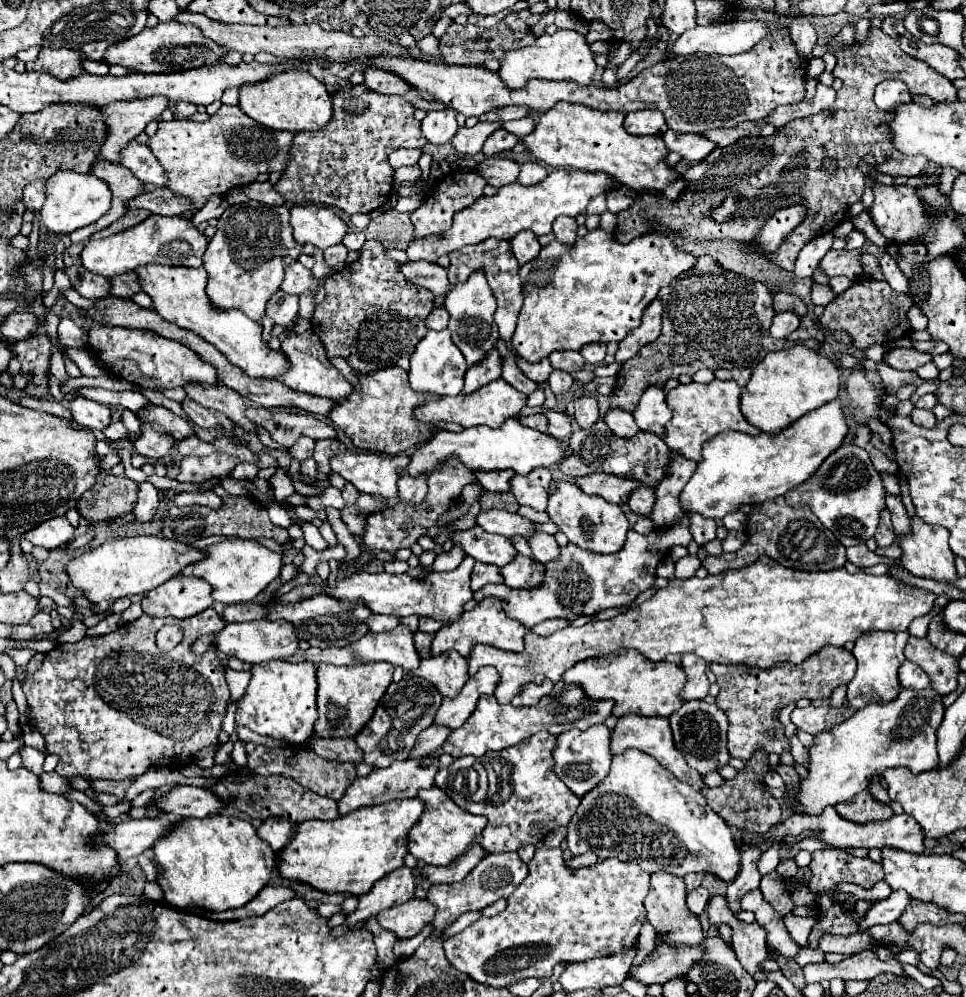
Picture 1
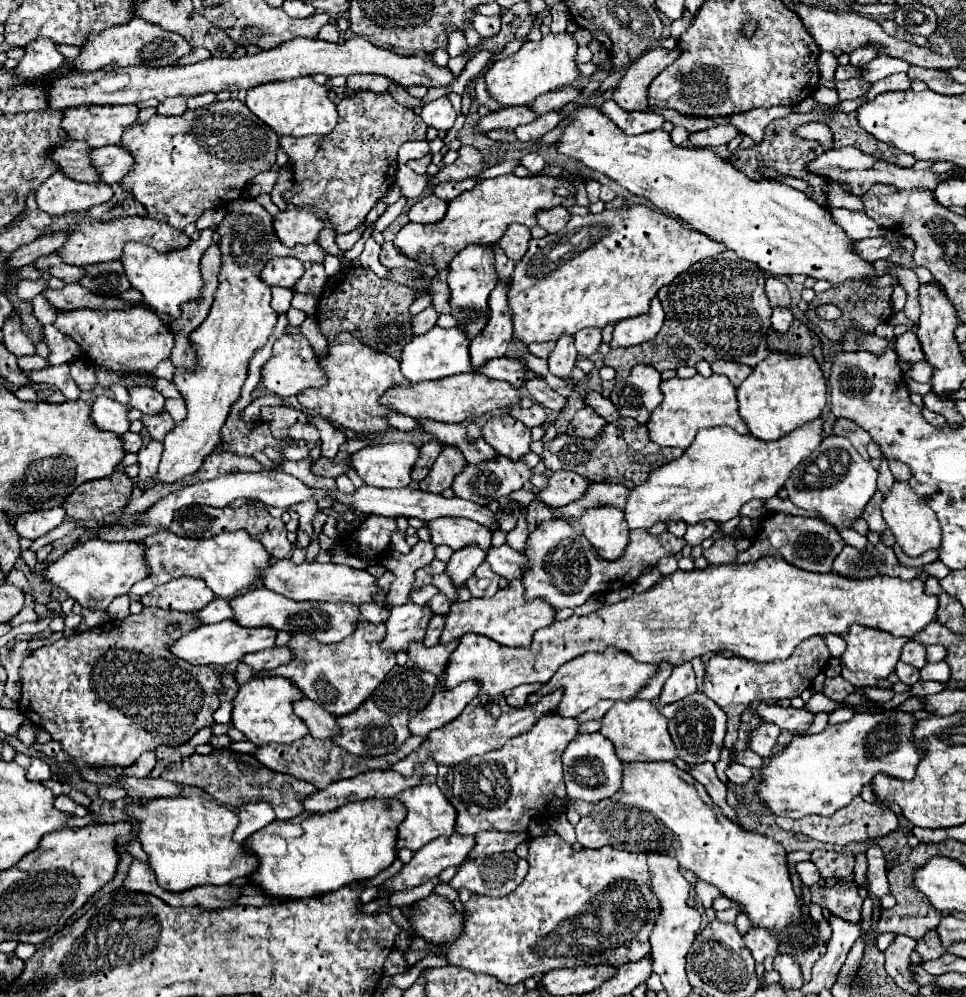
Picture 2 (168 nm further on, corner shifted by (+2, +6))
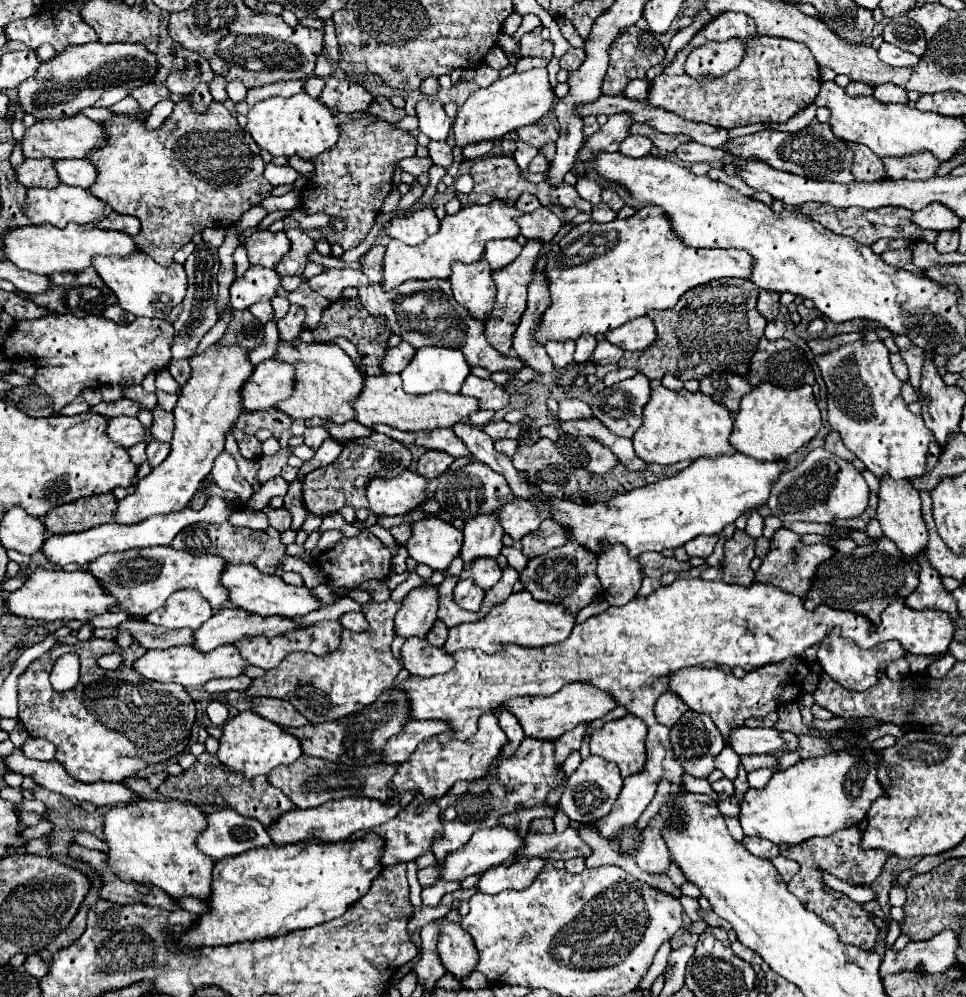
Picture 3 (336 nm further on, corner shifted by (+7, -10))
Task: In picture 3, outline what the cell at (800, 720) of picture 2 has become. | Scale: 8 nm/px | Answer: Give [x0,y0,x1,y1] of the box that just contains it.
[729,728,785,754]

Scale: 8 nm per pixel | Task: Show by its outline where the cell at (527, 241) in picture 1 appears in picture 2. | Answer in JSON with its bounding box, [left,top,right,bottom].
[498,224,530,262]

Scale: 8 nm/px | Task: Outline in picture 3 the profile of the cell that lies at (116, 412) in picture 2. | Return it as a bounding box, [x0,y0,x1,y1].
[107,416,145,448]

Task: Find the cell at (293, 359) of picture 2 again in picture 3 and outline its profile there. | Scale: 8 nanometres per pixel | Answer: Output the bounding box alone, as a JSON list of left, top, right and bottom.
[241,360,295,412]

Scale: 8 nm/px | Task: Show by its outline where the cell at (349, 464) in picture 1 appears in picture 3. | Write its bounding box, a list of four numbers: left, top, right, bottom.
[367,470,431,516]

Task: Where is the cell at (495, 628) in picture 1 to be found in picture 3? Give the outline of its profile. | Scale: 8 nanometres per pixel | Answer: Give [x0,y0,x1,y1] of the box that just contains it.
[445,590,577,654]

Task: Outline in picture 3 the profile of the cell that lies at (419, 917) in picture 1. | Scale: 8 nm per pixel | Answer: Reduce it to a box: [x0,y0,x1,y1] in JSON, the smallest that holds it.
[439,920,479,978]

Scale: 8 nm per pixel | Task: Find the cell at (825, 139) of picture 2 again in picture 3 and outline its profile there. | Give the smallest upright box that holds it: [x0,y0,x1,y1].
[723,124,853,182]

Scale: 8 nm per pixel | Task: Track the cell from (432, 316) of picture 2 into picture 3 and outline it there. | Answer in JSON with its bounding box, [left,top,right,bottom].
[381,342,415,374]

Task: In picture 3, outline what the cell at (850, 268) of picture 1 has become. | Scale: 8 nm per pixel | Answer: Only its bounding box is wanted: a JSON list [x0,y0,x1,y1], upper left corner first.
[881,248,913,268]

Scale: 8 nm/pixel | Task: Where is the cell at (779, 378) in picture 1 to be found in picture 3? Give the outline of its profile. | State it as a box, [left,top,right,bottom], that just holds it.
[729,382,821,460]

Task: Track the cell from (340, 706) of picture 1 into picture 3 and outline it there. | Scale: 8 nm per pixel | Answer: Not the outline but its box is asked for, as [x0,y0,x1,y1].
[263,600,403,724]

